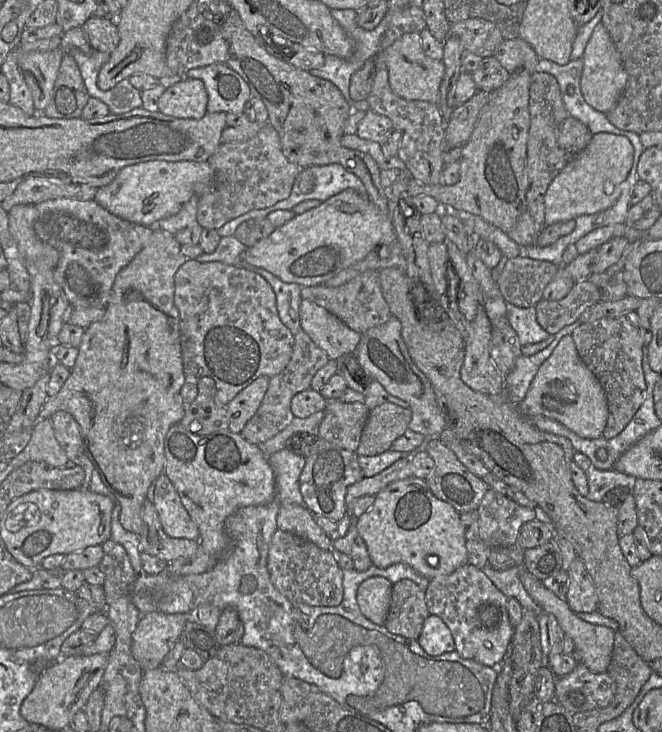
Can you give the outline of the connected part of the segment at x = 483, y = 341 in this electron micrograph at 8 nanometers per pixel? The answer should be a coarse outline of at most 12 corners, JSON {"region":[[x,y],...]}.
{"region":[[480,308],[469,324],[461,380],[497,395],[504,378],[490,354],[491,322]]}

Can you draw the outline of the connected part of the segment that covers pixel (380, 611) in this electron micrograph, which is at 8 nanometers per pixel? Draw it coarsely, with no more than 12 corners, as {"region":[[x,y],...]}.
{"region":[[365,579],[357,591],[362,614],[385,625],[392,583]]}

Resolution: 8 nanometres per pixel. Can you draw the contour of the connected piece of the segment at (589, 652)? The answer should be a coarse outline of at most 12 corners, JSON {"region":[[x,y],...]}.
{"region":[[518,568],[539,609],[557,618],[573,640],[579,662],[607,672],[615,632],[580,619],[564,598]]}

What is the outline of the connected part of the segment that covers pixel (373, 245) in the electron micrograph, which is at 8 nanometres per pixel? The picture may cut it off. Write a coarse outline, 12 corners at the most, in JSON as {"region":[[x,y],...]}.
{"region":[[348,188],[247,247],[242,261],[316,286],[378,247],[389,211]]}

